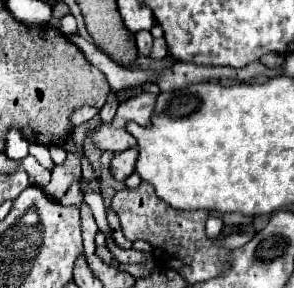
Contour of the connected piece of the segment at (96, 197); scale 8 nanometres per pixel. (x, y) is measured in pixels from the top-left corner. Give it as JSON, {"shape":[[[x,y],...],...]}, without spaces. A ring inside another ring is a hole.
{"shape":[[[85,189],[85,203],[87,203],[89,209],[93,211],[93,217],[95,217],[97,225],[99,225],[99,229],[105,231],[105,233],[111,237],[111,229],[109,229],[107,219],[105,219],[105,205],[103,205],[101,195],[95,193],[95,191],[91,191],[91,189]]]}

